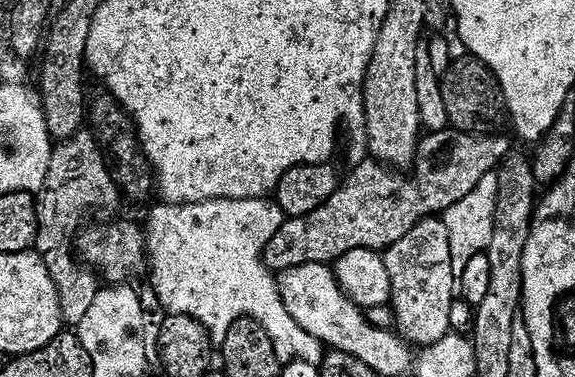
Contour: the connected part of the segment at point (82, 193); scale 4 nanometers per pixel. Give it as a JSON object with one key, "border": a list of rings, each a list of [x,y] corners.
{"border":[[[90,130],[78,131],[72,139],[62,140],[52,150],[49,173],[45,177],[43,190],[37,195],[39,236],[35,238],[34,250],[57,285],[64,324],[77,325],[82,321],[101,288],[100,280],[90,270],[82,266],[75,267],[77,259],[73,254],[72,232],[84,222],[82,219],[90,211],[111,207],[115,202],[120,202],[120,199],[119,189],[107,167],[103,149]]]}

